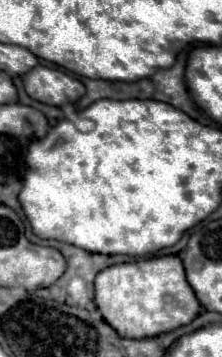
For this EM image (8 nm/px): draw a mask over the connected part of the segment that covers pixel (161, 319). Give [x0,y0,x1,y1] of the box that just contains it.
[96,255,200,339]

